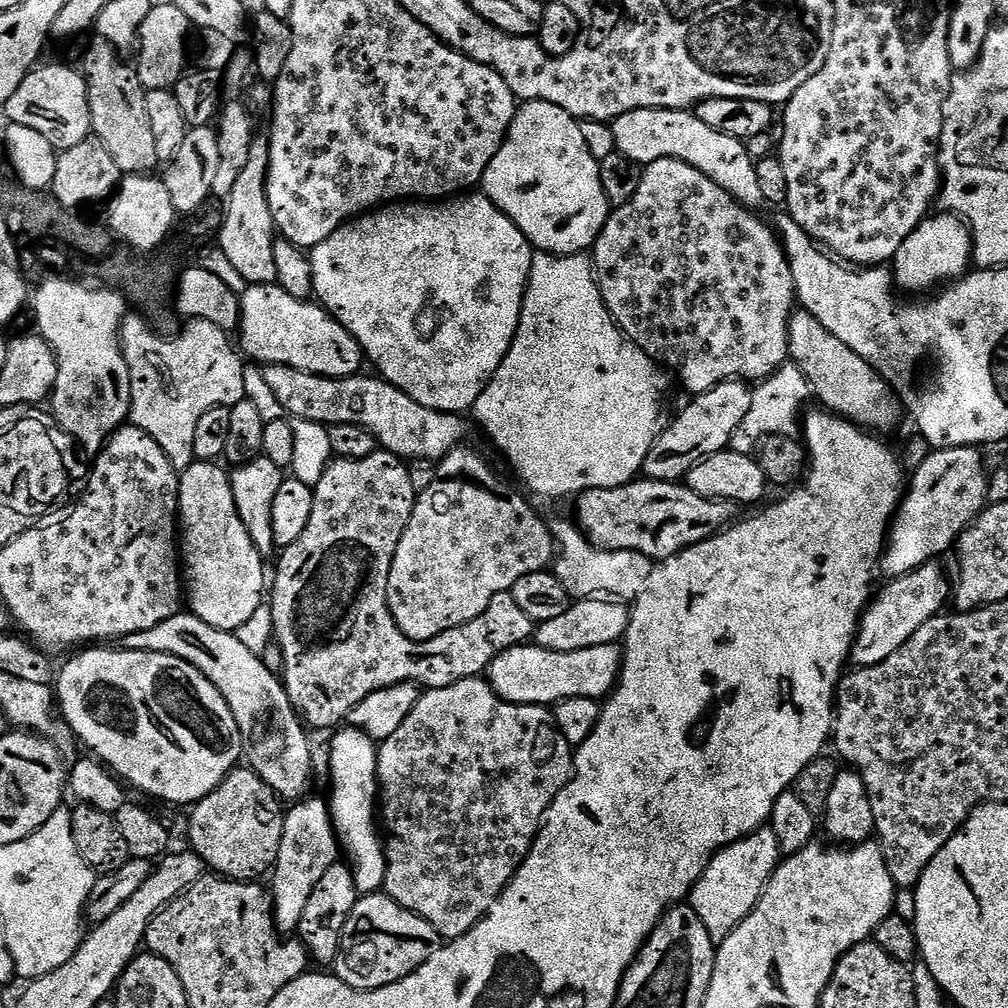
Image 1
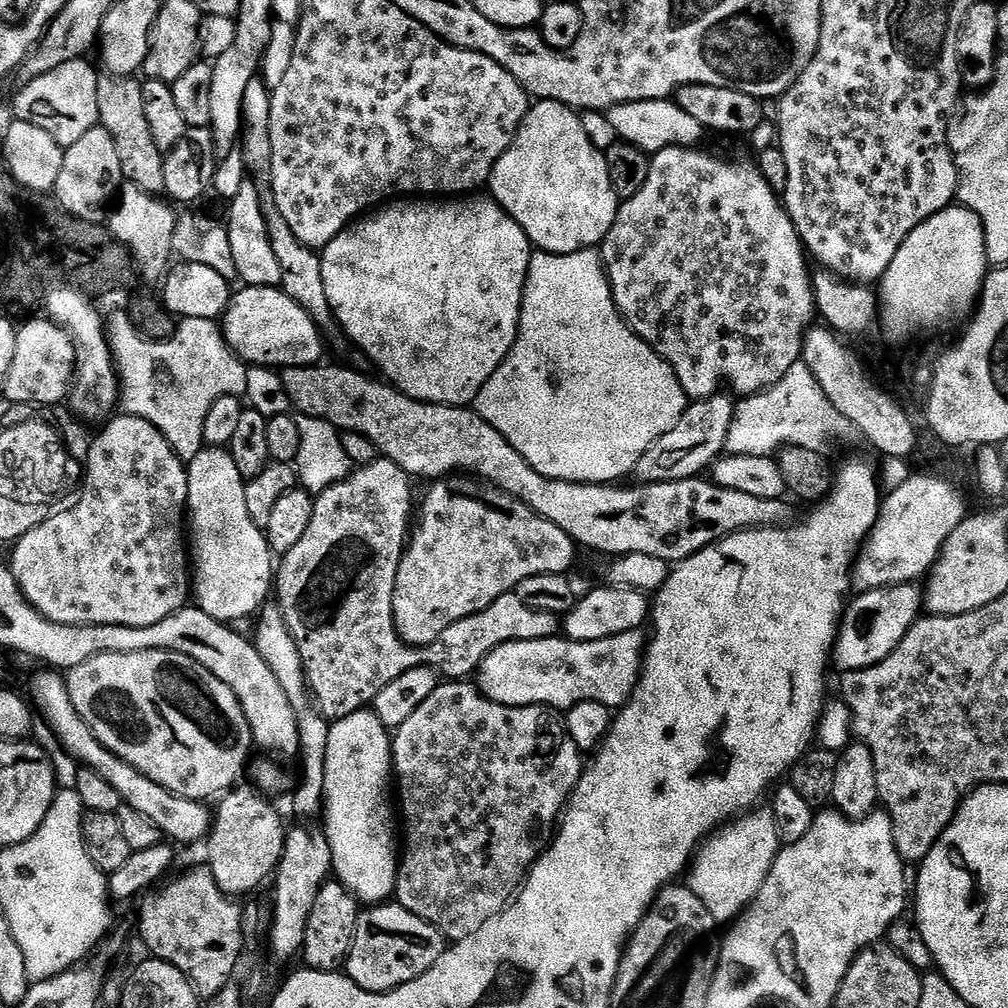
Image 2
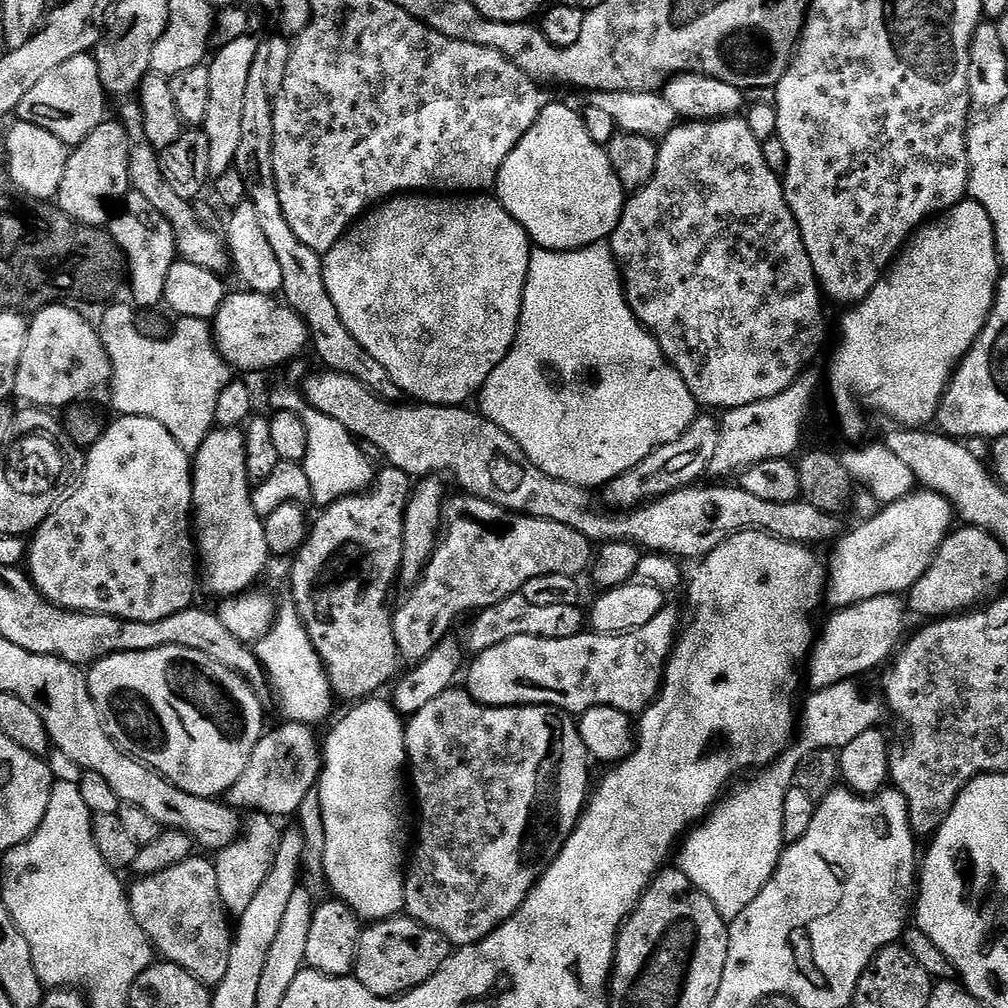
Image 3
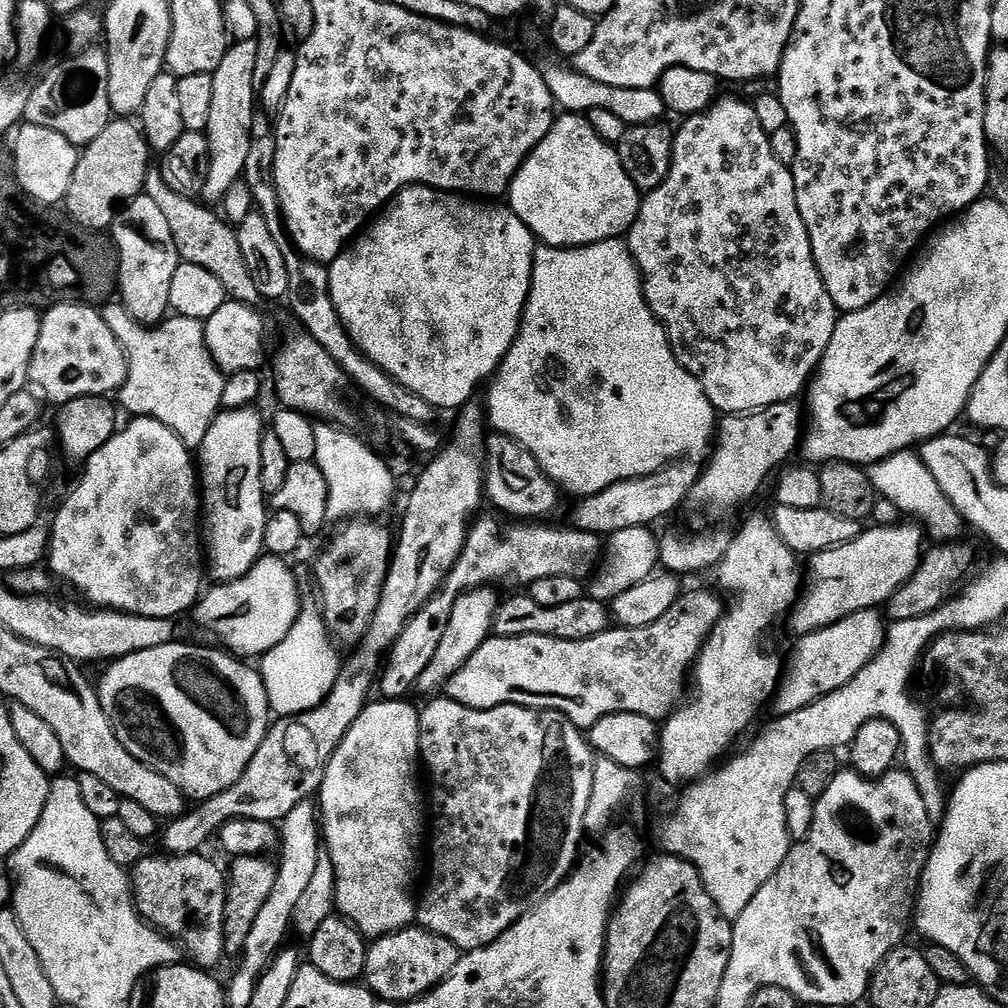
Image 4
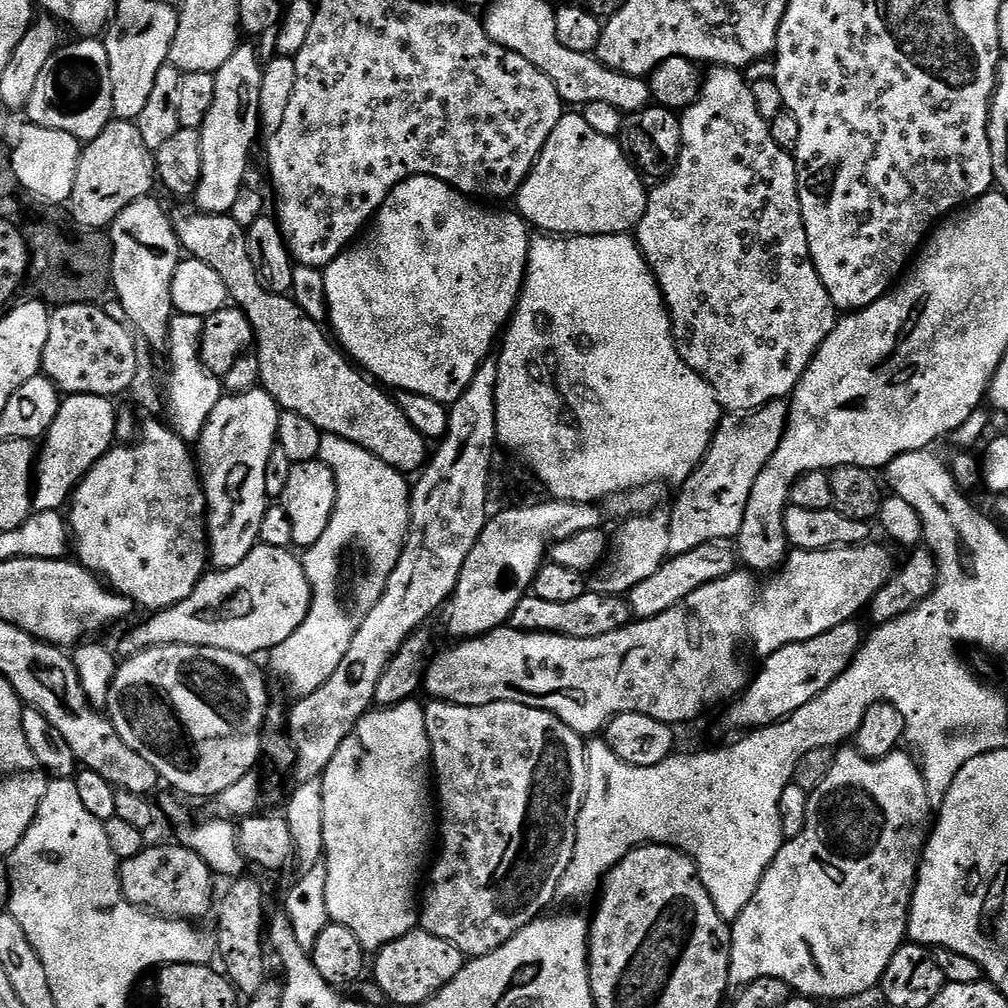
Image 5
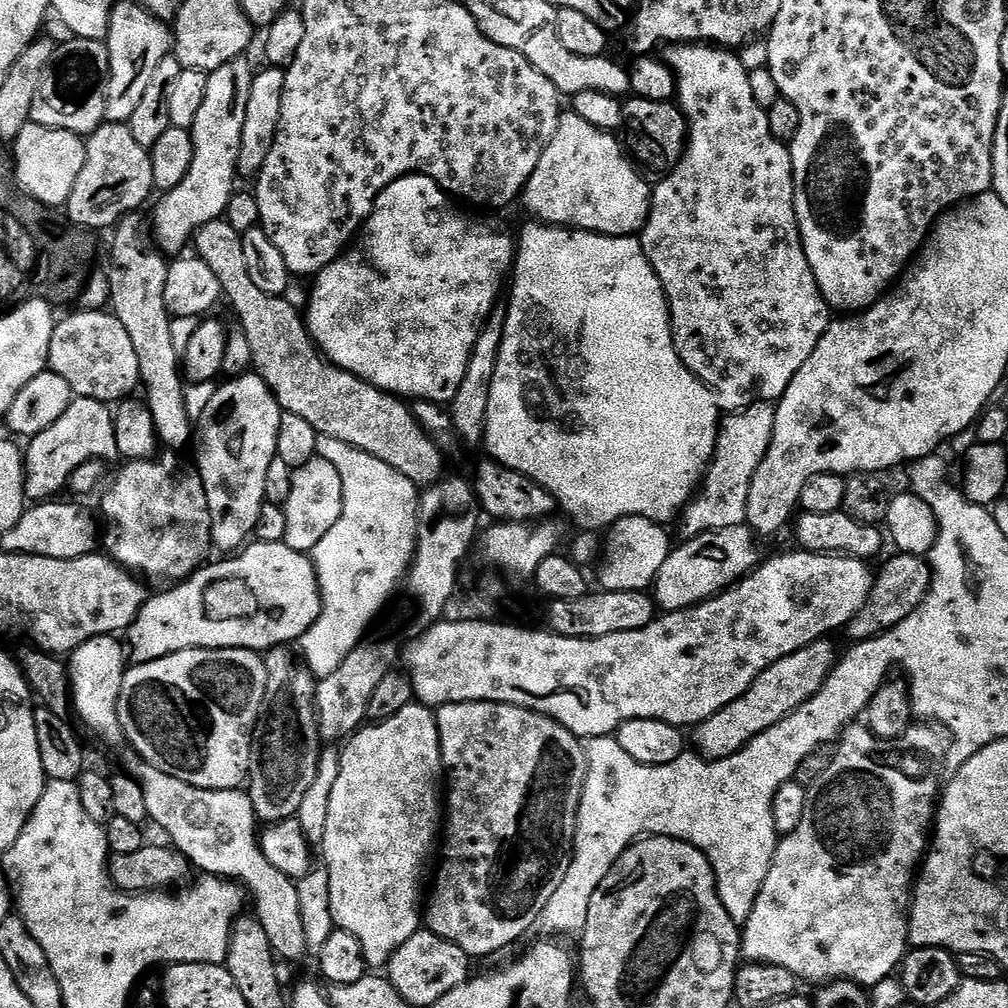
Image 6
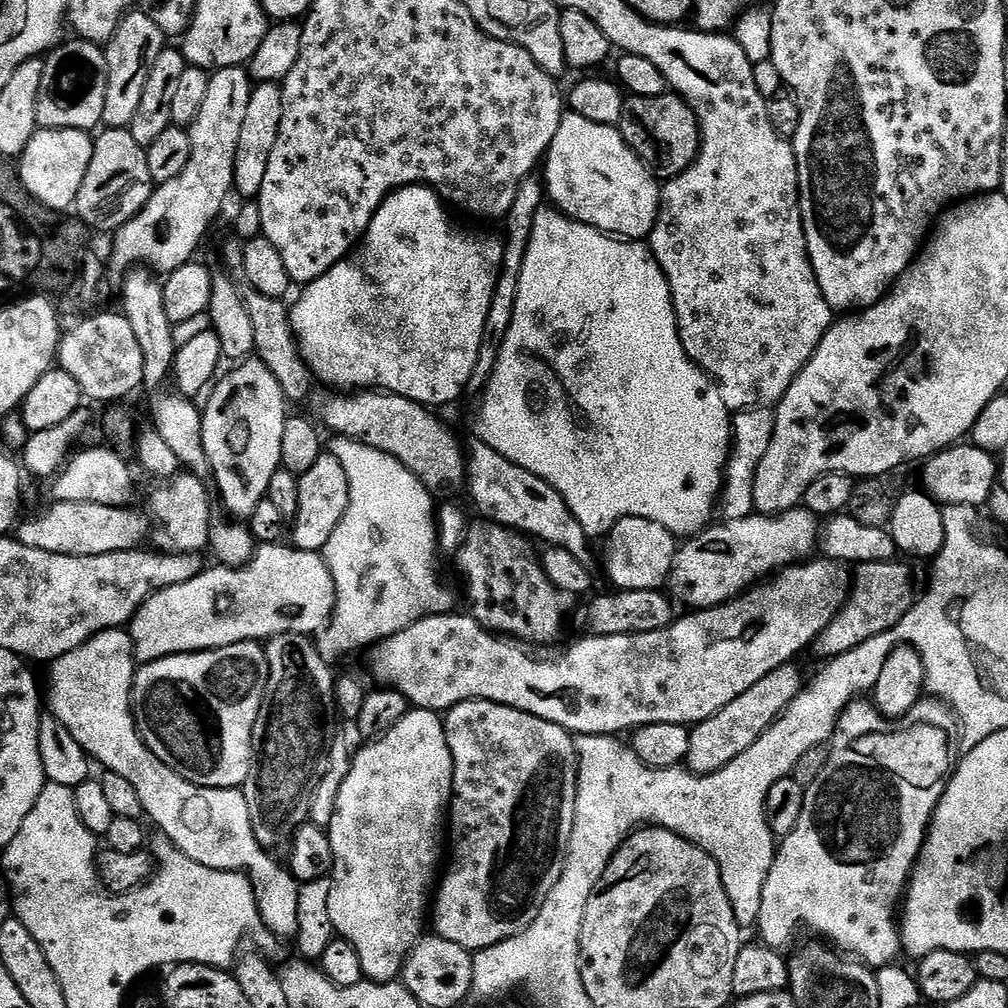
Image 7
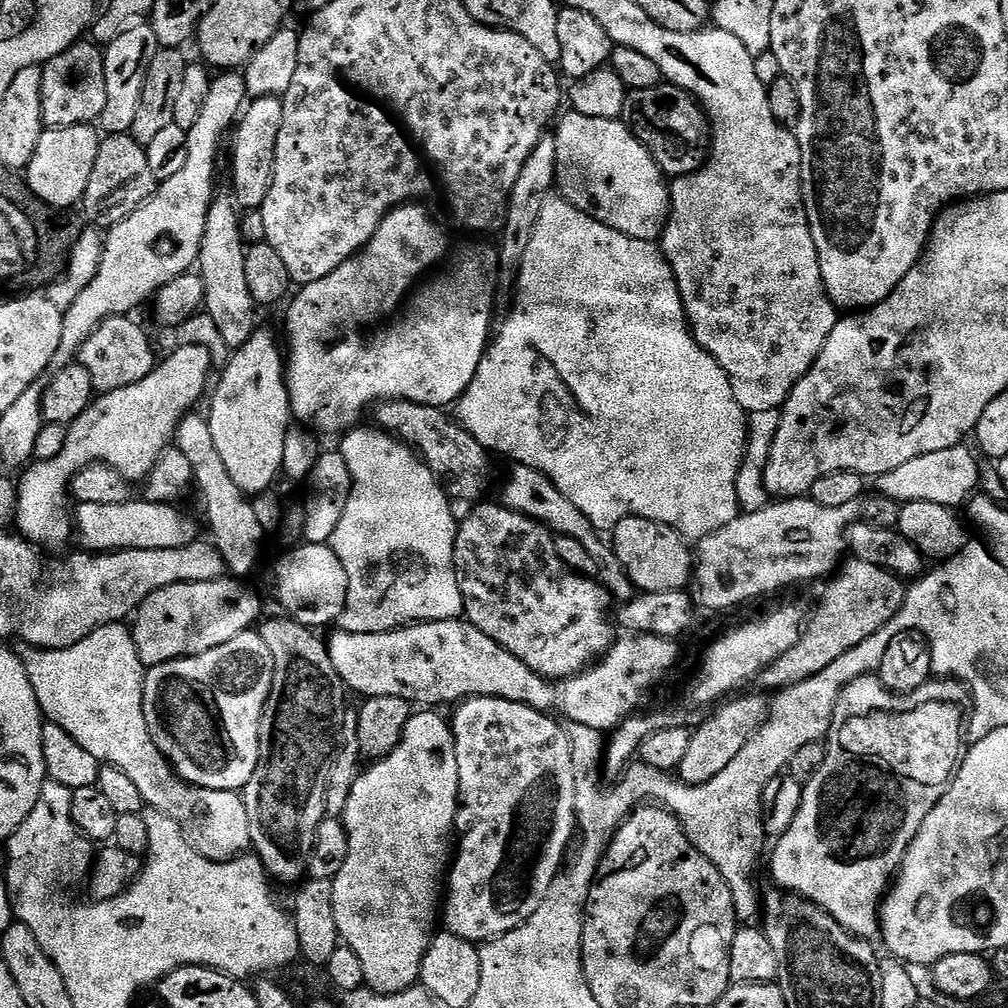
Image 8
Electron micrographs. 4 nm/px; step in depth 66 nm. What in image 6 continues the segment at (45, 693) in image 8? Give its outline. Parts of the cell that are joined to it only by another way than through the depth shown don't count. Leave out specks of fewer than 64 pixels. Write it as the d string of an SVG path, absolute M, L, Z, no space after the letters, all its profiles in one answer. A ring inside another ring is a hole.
M99 636L82 642L67 661L70 704L80 715L80 720L96 736L101 736L108 744L125 743L124 731L118 722L118 694L122 694L122 682L126 671L126 648L119 644L116 636ZM128 750L125 751L124 756L124 768L123 771L127 775L132 776L135 780L139 780L142 786L142 794L146 796L146 810L148 811L149 821L154 825L157 824L166 835L169 836L171 847L175 848L176 851L181 852L182 855L188 860L189 865L193 869L201 868L199 871L201 873L210 876L219 876L225 880L230 880L233 882L239 882L245 889L248 888L252 891L252 900L256 903L256 909L254 909L254 915L260 920L263 930L266 930L266 936L269 938L269 944L272 947L272 951L277 957L282 961L284 960L296 960L302 955L302 939L301 932L302 928L302 916L299 914L299 904L298 904L298 890L296 889L297 881L290 879L286 874L282 874L282 870L277 870L274 865L266 859L266 854L262 854L262 850L259 846L258 837L258 821L256 815L254 814L254 806L250 802L247 791L237 790L231 788L230 790L206 790L205 788L199 788L198 786L190 786L186 782L182 782L178 778L174 778L170 774L166 774L162 770L158 770L153 766L153 764L147 764L141 756L136 755L135 752Z

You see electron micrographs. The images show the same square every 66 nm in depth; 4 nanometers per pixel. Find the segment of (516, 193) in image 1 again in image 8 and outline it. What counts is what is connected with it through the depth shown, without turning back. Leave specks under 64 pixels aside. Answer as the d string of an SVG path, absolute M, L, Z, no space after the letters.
M568 110L559 117L555 128L554 135L558 150L556 188L559 195L590 218L630 238L659 241L670 215L670 184L648 152L648 147L629 130L623 119L586 118L586 114Z

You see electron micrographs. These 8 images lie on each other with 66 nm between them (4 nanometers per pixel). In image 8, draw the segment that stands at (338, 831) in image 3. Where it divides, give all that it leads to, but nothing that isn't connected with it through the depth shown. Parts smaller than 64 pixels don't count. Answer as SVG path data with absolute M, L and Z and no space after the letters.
M436 710L417 711L406 722L406 730L398 746L384 760L377 760L371 766L366 767L357 775L350 790L349 801L342 815L342 823L348 835L348 853L346 862L342 862L342 870L338 870L336 877L331 880L333 884L333 908L334 919L337 923L339 939L347 948L358 954L362 961L362 974L367 987L373 992L382 994L394 994L413 987L419 981L420 967L424 961L424 955L428 945L432 943L434 929L438 924L438 913L442 908L442 889L446 884L446 877L450 871L450 865L454 859L454 833L456 831L456 805L460 803L460 779L458 778L458 758L454 750L454 734L451 723L439 716Z

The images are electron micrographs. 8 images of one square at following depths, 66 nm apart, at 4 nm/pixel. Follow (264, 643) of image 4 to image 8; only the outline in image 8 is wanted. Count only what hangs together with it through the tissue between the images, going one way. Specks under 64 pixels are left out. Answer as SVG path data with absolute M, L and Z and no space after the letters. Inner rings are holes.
M301 543L288 550L280 560L280 604L285 608L291 619L297 620L302 626L313 630L321 630L327 624L335 625L344 613L344 603L348 593L348 579L346 570L342 570L342 562L338 554L328 544ZM221 578L166 586L147 596L130 624L140 661L151 666L181 660L184 656L197 656L249 631L261 619L260 600L240 584L243 583L236 578Z

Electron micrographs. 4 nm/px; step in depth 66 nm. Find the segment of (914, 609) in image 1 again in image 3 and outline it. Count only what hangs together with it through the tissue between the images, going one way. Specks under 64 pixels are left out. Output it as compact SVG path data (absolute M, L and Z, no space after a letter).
M879 596L833 611L831 615L824 624L824 633L815 637L806 660L808 680L816 690L851 681L856 678L852 676L860 676L878 667L884 659L887 661L893 655L904 628L906 604L900 596Z

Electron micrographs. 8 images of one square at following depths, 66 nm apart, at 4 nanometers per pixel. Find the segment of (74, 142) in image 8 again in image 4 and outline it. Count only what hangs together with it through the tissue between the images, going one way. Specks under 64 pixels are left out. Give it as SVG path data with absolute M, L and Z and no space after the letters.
M23 123L16 132L16 144L12 146L16 177L25 195L37 203L54 206L67 197L70 178L73 177L79 160L79 147L58 131L42 126Z

